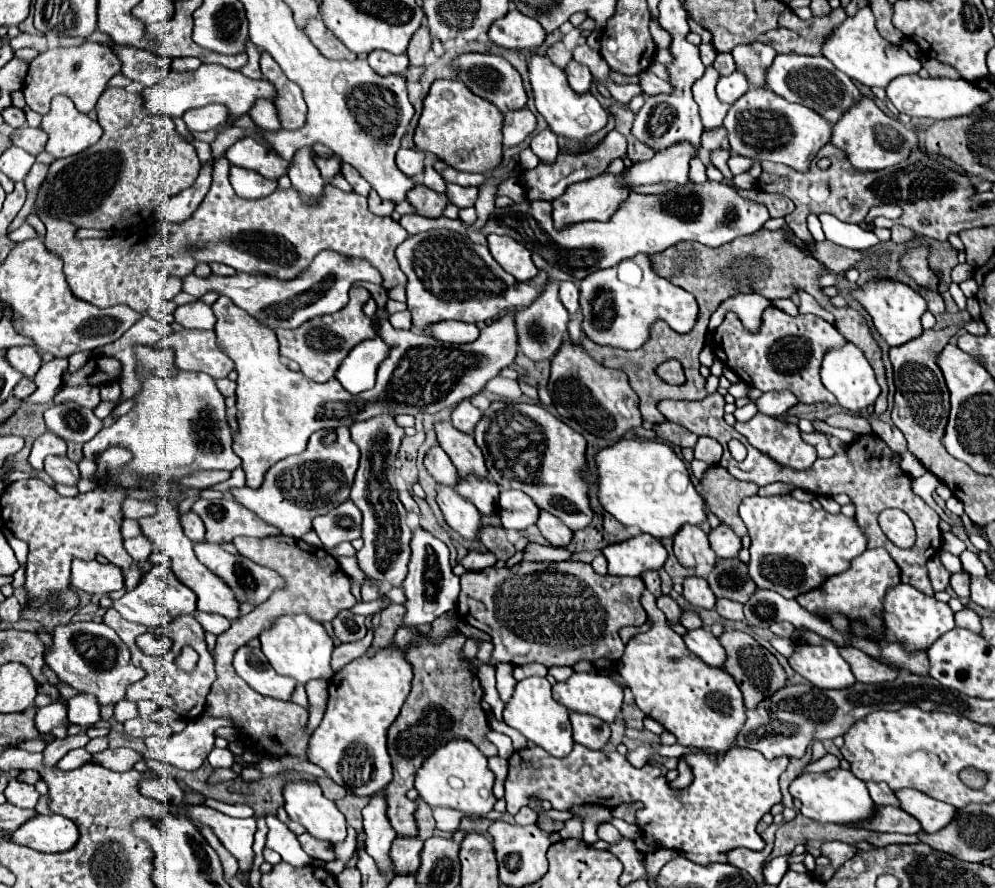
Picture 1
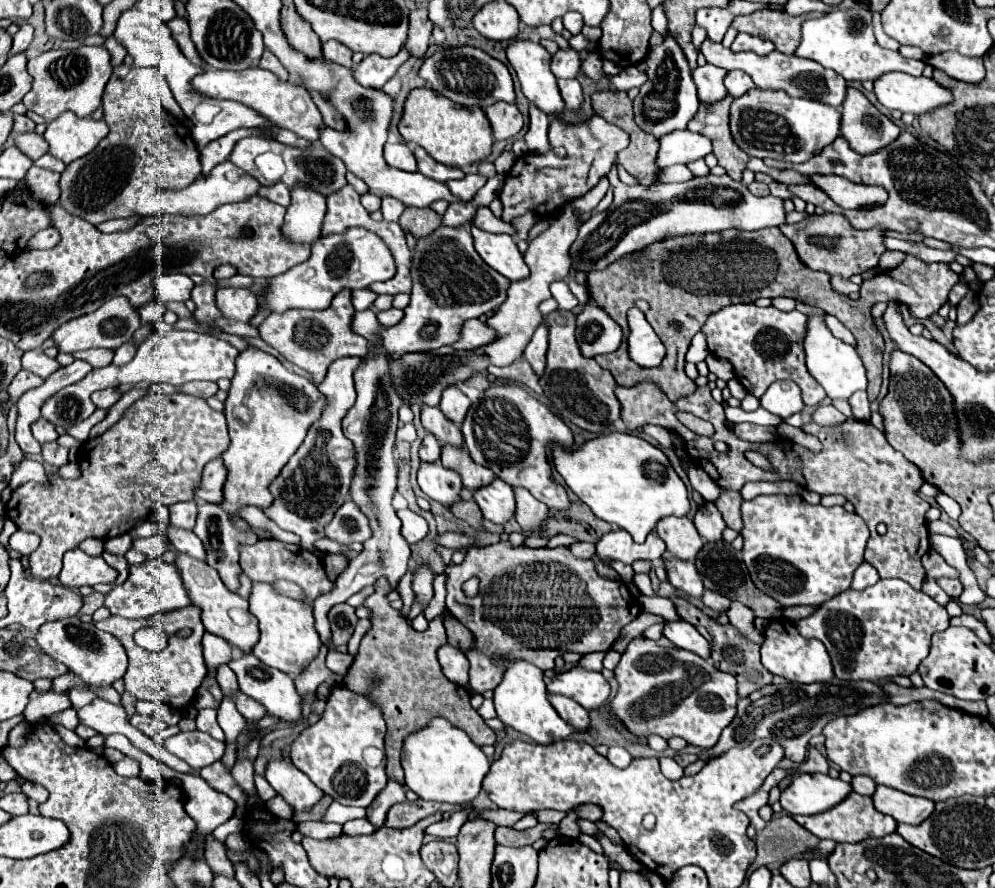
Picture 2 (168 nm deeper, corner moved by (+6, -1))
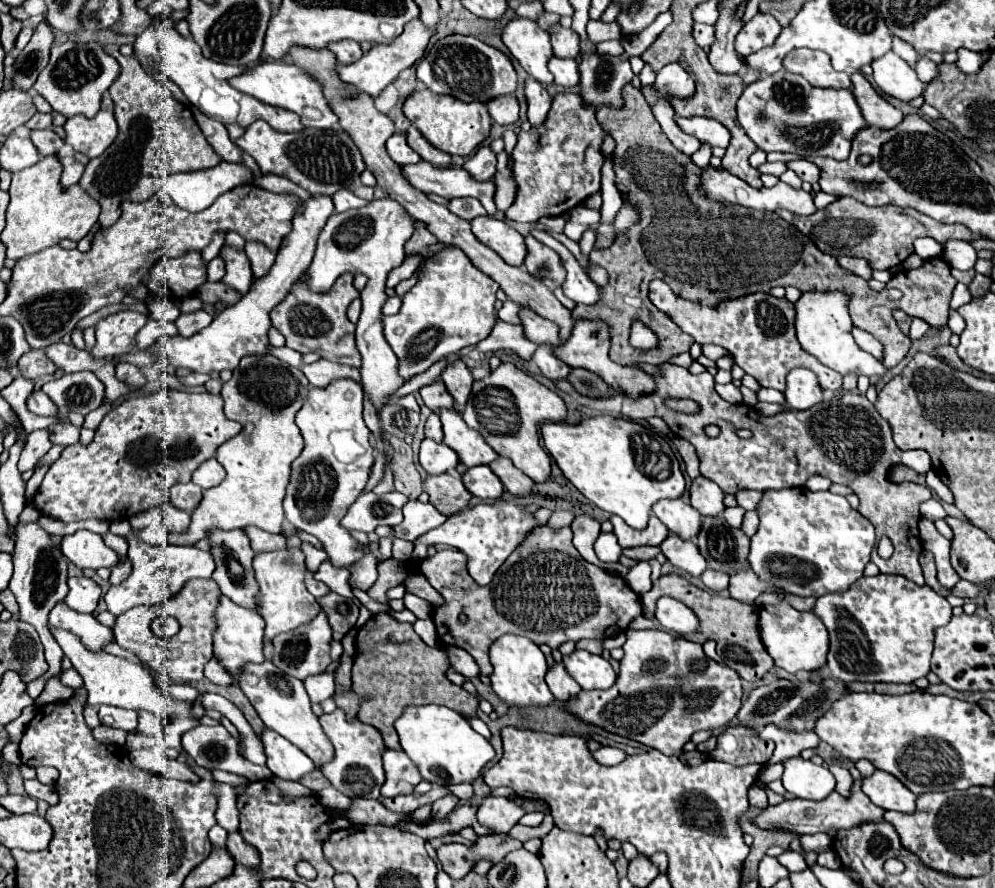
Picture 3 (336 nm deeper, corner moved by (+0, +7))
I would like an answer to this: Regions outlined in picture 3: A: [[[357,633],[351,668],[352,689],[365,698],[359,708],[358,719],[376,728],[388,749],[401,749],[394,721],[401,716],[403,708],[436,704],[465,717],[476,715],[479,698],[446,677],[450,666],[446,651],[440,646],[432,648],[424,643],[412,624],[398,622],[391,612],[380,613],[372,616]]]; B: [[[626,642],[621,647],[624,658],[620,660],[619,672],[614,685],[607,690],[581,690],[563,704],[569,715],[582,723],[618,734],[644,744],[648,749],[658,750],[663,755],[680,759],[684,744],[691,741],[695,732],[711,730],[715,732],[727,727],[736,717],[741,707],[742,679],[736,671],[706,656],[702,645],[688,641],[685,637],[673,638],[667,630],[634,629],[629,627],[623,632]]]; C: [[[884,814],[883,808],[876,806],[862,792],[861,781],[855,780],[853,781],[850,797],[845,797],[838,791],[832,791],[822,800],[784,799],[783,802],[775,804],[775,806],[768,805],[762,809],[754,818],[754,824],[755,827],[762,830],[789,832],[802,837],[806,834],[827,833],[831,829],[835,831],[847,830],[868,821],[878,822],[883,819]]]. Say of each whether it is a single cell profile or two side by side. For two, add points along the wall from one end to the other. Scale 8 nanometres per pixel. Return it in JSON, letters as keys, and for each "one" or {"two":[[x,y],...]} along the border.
{"A":"one","B":"one","C":"one"}

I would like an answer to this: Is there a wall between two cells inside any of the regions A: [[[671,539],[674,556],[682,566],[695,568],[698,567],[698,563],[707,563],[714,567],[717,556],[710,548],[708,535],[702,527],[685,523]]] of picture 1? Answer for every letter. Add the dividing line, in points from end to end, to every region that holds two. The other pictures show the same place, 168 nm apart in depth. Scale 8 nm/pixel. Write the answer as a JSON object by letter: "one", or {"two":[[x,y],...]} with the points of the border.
{"A":"one"}

